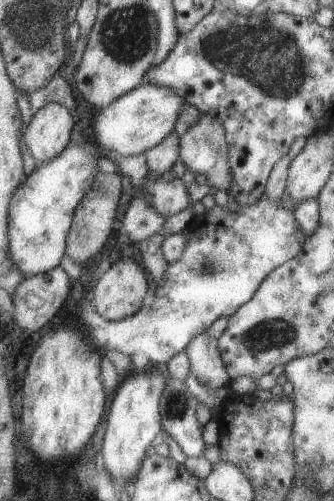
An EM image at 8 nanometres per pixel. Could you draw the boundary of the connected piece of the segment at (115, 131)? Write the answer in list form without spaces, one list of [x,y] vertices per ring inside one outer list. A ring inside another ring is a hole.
[[[142,82],[137,88],[116,98],[94,116],[94,138],[96,141],[92,145],[95,145],[105,156],[110,157],[113,154],[118,154],[122,157],[143,154],[147,149],[153,148],[173,132],[181,105],[184,105],[185,102],[184,98],[175,94],[171,89],[157,86],[153,83]]]

